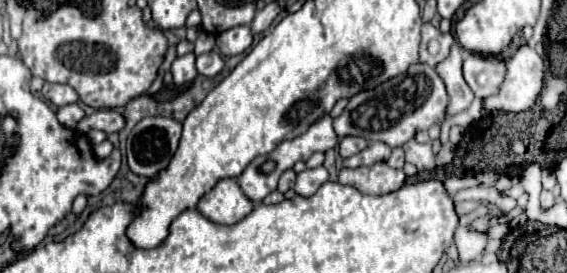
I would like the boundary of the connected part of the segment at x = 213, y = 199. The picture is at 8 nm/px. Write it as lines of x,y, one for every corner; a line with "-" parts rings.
221,179
197,203
197,211
213,223
233,225
253,211
253,203
243,195
235,179

